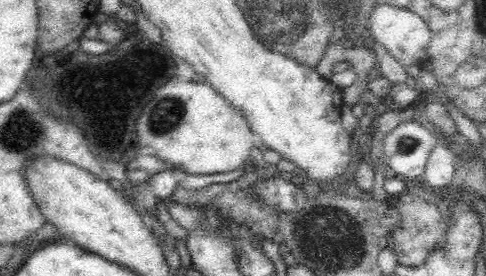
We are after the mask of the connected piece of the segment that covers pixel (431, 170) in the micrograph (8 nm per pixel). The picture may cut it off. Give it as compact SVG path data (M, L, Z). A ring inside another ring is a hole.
M436 144L419 182L429 189L450 186L457 164L455 157L456 155L448 148Z

